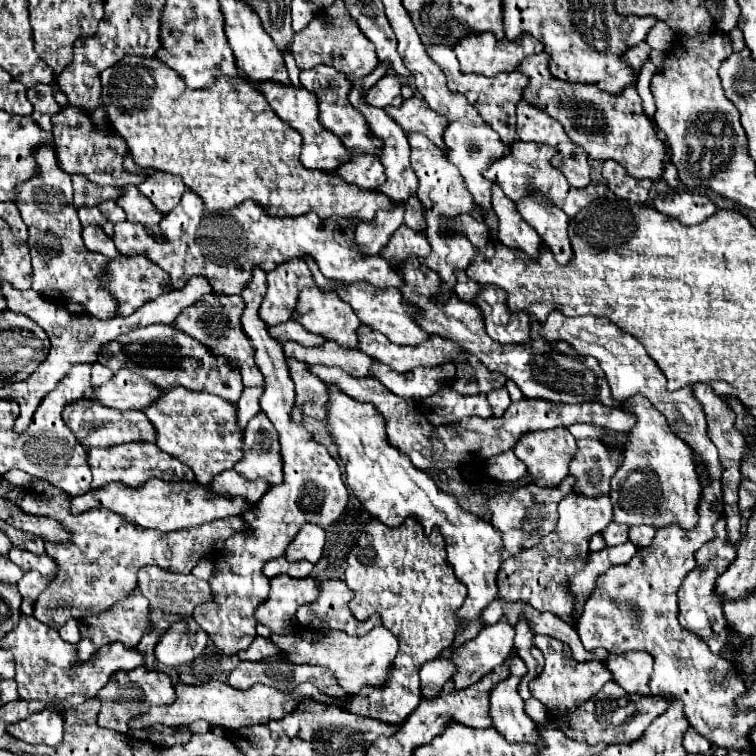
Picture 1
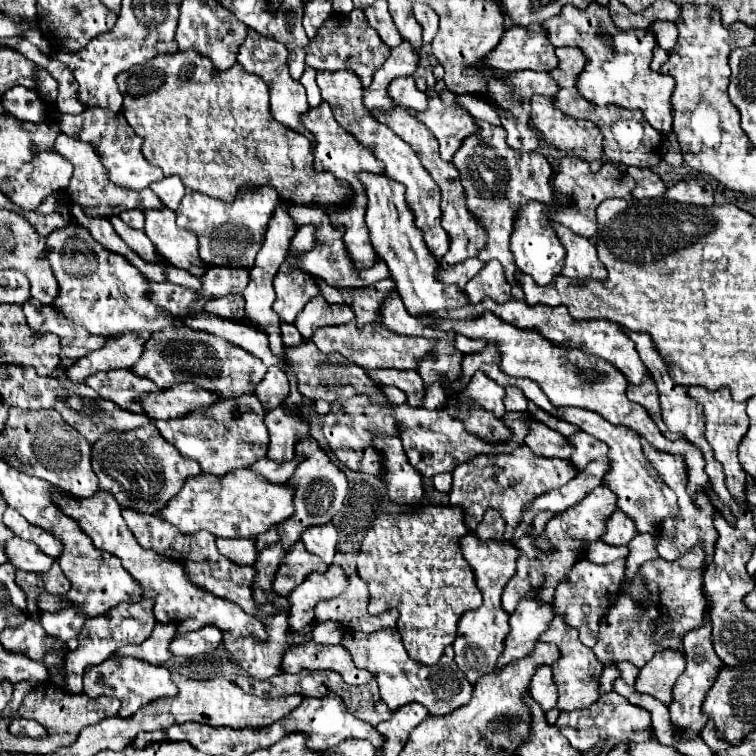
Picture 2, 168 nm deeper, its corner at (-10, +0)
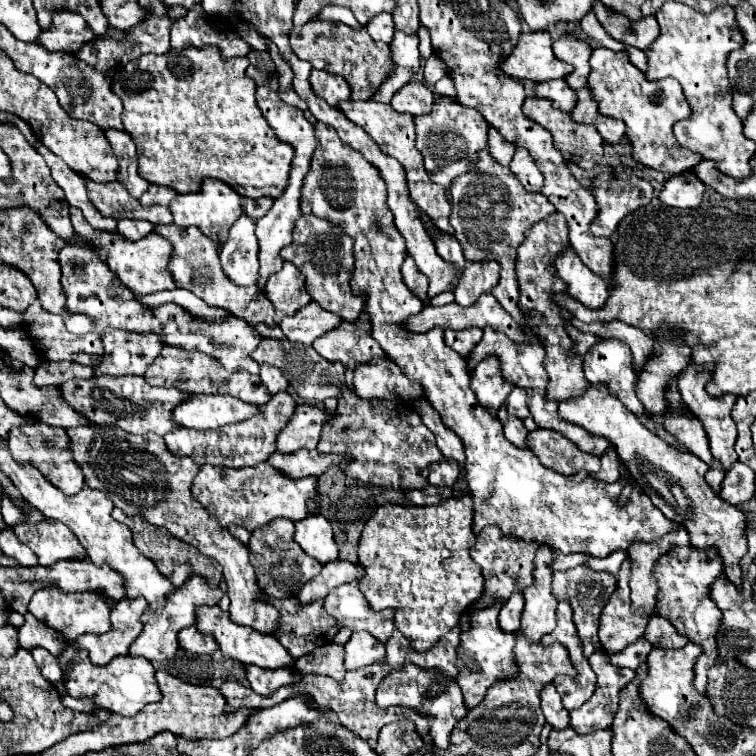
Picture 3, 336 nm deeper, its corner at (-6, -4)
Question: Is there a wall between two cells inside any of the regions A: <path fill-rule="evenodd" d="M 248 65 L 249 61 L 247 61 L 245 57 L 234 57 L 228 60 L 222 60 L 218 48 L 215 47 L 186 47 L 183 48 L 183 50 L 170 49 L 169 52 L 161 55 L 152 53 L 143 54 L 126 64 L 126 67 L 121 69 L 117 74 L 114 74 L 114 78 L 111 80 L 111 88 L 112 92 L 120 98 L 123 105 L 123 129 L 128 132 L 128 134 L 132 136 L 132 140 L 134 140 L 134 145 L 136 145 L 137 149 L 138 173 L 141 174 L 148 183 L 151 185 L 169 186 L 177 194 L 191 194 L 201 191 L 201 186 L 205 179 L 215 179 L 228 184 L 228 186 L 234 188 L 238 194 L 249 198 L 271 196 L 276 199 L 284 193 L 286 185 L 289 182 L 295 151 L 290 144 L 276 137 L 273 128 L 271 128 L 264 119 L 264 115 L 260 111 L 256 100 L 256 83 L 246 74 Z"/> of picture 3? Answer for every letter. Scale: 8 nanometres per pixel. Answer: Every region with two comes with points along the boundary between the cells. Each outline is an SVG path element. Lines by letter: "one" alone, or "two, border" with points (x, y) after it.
A: one

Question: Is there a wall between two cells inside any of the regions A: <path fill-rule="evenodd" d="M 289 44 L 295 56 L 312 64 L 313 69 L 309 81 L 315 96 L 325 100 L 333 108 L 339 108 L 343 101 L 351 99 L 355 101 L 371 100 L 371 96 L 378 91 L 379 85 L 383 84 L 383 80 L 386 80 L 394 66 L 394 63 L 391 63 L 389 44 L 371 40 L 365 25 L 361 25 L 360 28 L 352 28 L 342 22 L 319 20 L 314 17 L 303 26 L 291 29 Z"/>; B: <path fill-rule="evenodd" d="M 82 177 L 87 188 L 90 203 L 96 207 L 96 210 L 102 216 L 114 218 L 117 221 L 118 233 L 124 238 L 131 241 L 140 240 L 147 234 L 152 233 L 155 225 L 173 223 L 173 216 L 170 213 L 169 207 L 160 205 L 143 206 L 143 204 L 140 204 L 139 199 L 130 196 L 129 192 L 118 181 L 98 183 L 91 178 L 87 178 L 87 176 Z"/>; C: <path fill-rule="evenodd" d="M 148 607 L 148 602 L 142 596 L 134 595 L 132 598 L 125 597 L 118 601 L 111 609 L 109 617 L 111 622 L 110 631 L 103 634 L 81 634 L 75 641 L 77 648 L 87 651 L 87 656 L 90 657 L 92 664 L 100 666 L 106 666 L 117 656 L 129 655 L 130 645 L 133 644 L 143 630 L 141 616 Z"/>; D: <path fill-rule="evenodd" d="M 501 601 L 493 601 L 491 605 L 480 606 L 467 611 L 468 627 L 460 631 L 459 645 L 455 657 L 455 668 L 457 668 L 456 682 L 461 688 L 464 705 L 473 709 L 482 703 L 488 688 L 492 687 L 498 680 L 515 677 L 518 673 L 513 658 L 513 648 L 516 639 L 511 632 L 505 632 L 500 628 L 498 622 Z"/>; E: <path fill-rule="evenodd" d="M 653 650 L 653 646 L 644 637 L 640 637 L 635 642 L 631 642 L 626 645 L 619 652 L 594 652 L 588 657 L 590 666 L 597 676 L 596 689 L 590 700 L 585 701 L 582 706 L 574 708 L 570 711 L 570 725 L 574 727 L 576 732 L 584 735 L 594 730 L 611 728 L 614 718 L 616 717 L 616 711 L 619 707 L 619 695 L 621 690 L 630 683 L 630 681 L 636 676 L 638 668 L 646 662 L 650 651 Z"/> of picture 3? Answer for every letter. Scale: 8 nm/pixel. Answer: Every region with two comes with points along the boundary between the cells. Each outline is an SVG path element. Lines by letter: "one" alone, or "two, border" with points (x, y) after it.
A: two, border (313, 69), (321, 69), (328, 73), (340, 75), (349, 85), (351, 98)
B: two, border (116, 220), (125, 217), (145, 219), (154, 225)
C: one
D: one
E: two, border (604, 651), (603, 654), (615, 666), (626, 667), (635, 672)

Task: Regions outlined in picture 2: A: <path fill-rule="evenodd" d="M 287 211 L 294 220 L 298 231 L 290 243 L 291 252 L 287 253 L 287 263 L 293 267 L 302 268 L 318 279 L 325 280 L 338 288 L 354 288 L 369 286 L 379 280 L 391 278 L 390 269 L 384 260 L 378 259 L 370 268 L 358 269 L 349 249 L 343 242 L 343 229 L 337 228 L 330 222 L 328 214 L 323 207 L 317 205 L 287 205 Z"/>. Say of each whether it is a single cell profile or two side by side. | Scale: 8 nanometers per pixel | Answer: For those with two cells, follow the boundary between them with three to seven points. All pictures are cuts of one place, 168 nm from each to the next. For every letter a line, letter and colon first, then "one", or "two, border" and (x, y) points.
A: two, border (298, 227), (309, 223), (315, 229), (315, 242), (312, 248), (296, 256), (291, 251)

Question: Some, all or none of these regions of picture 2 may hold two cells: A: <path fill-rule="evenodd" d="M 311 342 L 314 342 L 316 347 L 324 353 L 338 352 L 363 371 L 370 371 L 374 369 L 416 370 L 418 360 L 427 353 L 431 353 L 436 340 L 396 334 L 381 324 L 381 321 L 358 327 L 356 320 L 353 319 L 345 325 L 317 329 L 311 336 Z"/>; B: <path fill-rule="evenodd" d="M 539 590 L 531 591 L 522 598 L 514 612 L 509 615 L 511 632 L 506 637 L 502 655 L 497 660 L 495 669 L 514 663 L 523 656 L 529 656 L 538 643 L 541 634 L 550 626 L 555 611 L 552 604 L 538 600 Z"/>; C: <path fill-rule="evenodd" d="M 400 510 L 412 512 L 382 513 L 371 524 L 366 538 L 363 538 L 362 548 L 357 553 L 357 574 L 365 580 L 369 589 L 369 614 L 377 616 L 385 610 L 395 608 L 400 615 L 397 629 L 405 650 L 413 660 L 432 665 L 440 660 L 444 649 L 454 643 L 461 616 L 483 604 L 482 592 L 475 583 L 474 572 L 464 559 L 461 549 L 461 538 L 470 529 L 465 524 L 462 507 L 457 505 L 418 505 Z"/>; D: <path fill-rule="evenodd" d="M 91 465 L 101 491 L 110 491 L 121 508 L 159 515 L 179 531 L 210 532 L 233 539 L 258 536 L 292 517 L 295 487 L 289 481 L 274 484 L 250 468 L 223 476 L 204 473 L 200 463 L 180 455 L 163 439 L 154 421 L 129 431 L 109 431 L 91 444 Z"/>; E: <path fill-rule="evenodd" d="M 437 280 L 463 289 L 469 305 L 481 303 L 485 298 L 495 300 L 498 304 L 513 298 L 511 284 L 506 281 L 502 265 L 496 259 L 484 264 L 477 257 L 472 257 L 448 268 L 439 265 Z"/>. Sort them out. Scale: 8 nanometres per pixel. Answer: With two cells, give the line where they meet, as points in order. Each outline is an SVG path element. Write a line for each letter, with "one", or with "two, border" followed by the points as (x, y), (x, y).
A: one
B: one
C: one
D: two, border (203, 471), (189, 477), (177, 493), (159, 510), (159, 514)
E: two, border (485, 264), (474, 276), (463, 288)

